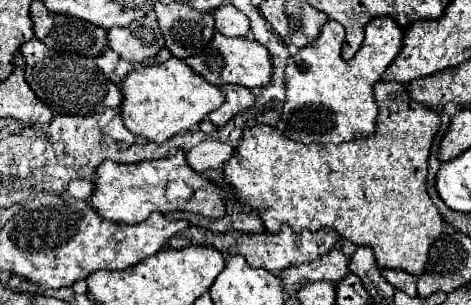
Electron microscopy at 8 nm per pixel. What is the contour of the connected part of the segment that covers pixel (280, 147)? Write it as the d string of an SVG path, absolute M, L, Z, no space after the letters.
M378 81L374 97L380 107L374 135L358 141L304 145L290 141L272 125L256 125L244 131L234 157L224 163L224 179L234 187L234 193L244 203L258 211L266 231L270 233L278 233L284 223L288 223L296 233L304 229L318 231L320 227L332 227L348 241L372 247L378 267L404 269L412 275L422 275L426 271L428 251L446 227L444 217L438 213L426 189L428 157L434 135L440 127L440 115L438 111L414 101L408 89L396 81Z

